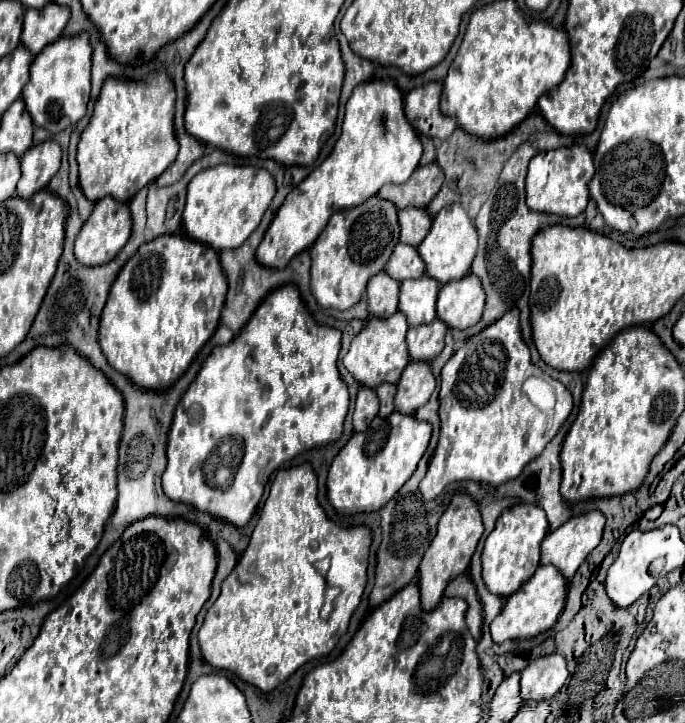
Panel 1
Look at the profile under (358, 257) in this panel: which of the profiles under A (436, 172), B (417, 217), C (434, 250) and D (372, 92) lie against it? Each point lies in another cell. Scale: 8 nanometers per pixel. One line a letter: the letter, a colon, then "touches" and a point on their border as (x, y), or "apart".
A: touches (389, 201)
B: touches (399, 226)
C: apart
D: touches (335, 212)

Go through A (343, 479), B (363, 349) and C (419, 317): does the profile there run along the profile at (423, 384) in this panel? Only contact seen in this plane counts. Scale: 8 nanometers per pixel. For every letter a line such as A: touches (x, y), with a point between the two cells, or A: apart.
A: touches (403, 413)
B: touches (403, 371)
C: apart

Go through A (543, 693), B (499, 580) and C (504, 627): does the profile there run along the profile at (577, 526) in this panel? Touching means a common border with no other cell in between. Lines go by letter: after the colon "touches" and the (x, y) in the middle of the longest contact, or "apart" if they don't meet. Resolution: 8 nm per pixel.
A: apart
B: touches (540, 546)
C: touches (557, 569)

